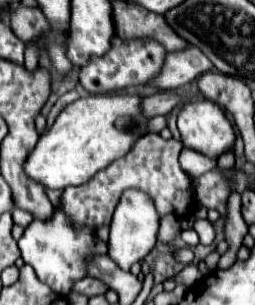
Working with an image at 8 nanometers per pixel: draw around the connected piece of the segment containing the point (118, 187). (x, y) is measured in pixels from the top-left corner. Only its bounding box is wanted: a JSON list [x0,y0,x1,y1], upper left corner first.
[59,134,195,228]

